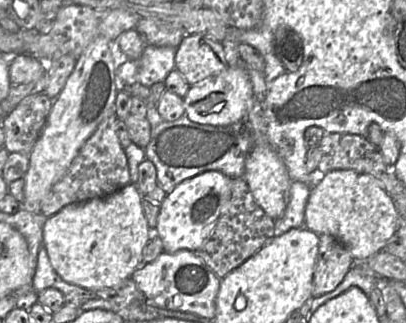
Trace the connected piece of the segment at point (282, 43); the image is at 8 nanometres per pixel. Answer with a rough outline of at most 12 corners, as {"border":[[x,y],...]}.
{"border":[[279,27],[274,51],[286,71],[303,61],[300,37]]}

